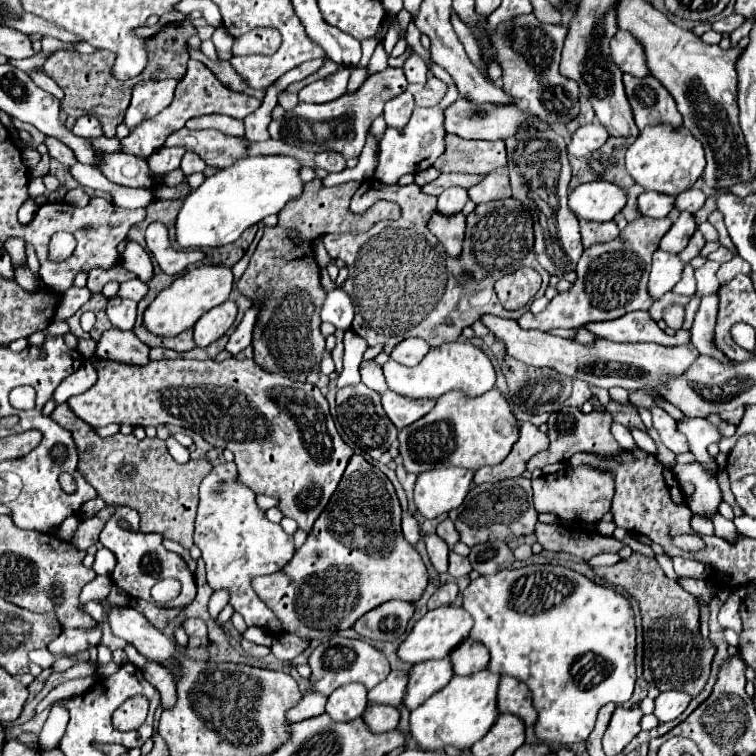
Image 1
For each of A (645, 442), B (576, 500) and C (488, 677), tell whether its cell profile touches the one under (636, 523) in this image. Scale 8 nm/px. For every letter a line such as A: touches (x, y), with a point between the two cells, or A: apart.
A: touches (646, 451)
B: touches (601, 470)
C: apart

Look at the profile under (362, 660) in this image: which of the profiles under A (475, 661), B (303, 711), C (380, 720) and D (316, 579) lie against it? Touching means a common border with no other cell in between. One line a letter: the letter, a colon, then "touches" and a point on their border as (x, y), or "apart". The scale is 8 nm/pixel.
A: apart
B: touches (318, 693)
C: apart
D: touches (331, 636)

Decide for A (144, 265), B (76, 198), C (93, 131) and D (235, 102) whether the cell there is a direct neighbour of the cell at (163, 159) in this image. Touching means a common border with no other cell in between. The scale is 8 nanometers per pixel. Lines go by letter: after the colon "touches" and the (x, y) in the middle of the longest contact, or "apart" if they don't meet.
A: apart
B: apart
C: apart
D: touches (155, 150)

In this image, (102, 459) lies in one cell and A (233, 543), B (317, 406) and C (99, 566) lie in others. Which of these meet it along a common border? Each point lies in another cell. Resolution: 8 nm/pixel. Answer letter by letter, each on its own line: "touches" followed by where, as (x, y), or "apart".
A: touches (198, 502)
B: touches (79, 417)
C: apart

